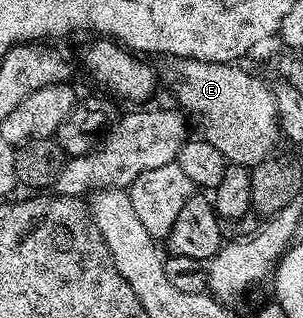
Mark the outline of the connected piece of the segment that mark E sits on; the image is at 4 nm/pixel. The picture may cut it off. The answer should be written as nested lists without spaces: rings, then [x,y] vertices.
[[[177,59],[172,68],[172,76],[176,79],[176,100],[181,109],[191,119],[196,119],[196,124],[200,127],[199,135],[218,154],[224,156],[229,165],[251,169],[253,166],[264,162],[273,155],[276,143],[282,140],[280,126],[276,115],[275,98],[273,89],[256,76],[251,76],[246,69],[240,68],[239,63],[219,64],[218,62],[206,62],[205,60],[185,60]]]

